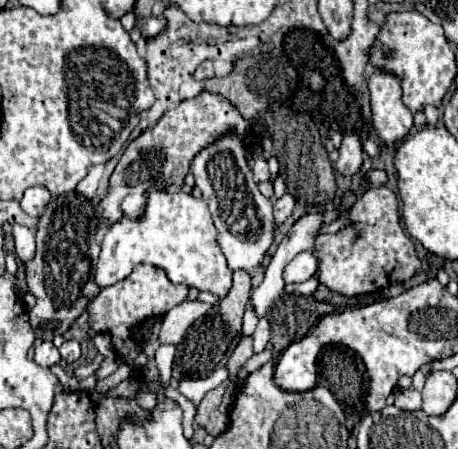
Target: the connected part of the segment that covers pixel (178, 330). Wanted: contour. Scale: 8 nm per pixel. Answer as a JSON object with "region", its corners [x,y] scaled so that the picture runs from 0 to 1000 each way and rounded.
{"region":[[[421,666],[421,670],[400,670],[395,679],[378,684],[356,706],[352,737],[347,737],[347,759],[352,764],[391,764],[404,751],[404,737],[413,733],[413,724],[465,682]]]}

